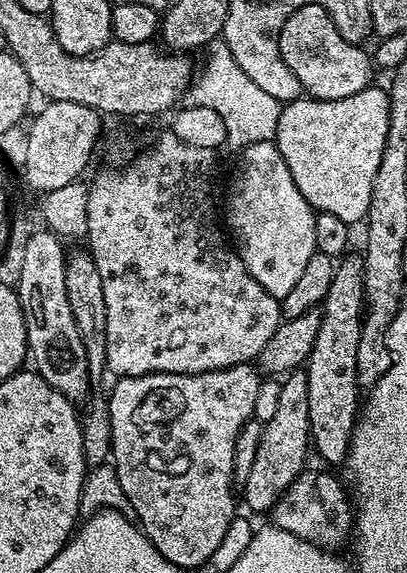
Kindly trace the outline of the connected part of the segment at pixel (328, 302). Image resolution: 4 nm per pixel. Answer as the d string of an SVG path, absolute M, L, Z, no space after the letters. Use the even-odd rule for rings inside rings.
M347 253L334 267L332 284L328 296L321 304L320 332L316 332L316 344L312 344L310 359L306 361L304 373L308 380L308 420L313 453L318 453L326 462L345 463L350 451L350 437L354 434L354 423L358 421L360 409L360 387L356 380L356 351L360 348L360 332L366 293L362 283L362 259L357 253Z

